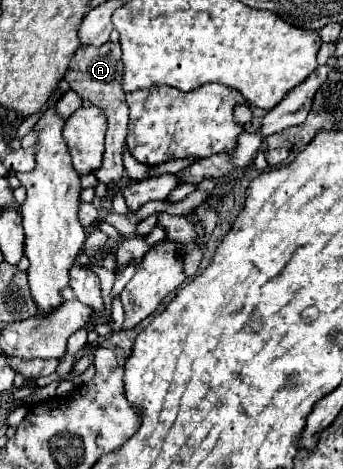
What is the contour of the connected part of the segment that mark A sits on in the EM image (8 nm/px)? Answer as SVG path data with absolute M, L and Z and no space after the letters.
M106 42L104 46L86 46L82 44L64 74L64 80L70 84L70 90L74 90L82 100L88 100L92 106L100 108L108 118L108 132L106 132L106 150L102 166L98 168L96 178L104 184L118 184L124 178L124 166L122 166L122 148L126 144L126 130L128 130L128 104L124 100L122 90L122 60L120 60L120 44Z

